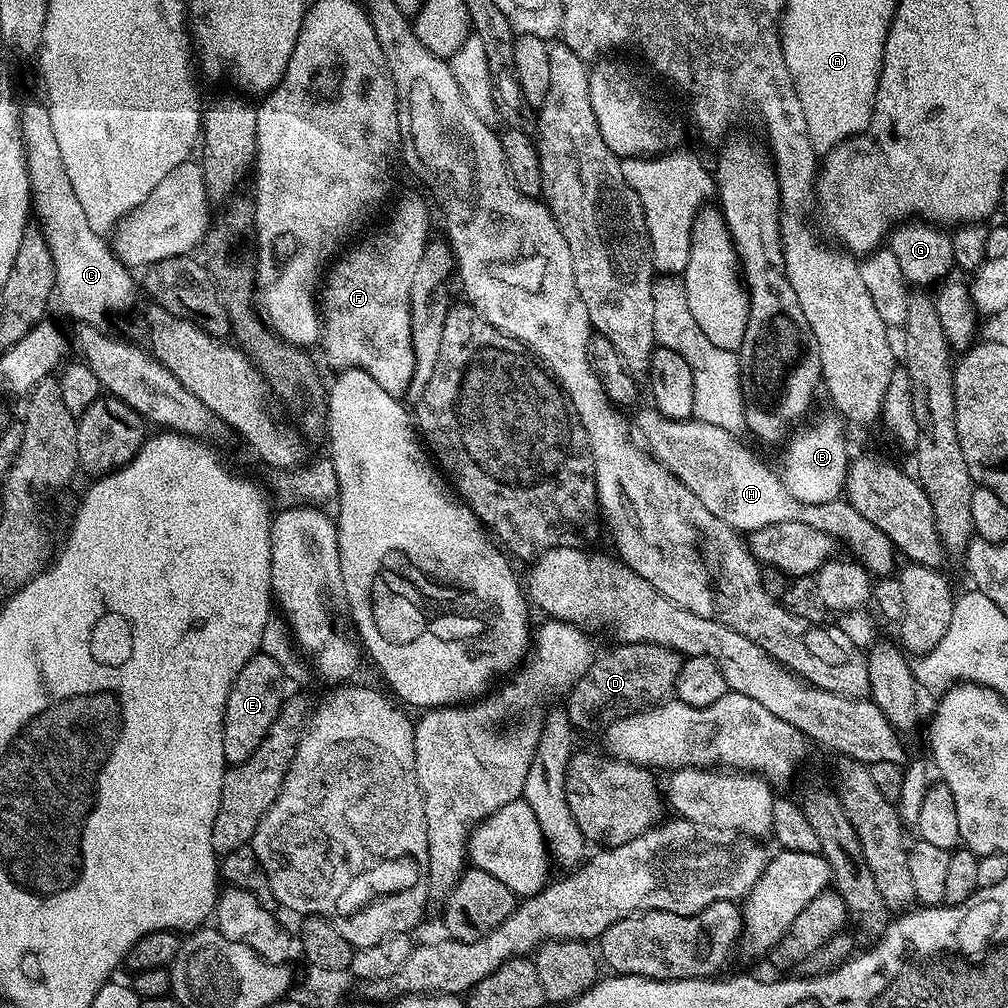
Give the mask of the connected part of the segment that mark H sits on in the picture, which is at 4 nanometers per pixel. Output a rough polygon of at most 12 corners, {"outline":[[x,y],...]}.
{"outline":[[638,413],[650,455],[741,534],[801,520],[893,573],[847,499],[798,502],[737,433]]}

